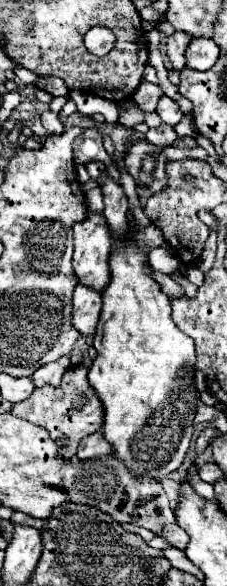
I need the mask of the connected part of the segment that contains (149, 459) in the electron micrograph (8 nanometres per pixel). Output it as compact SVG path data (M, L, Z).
M155 225L147 229L137 227L135 235L131 229L129 241L117 245L111 253L111 281L103 291L103 309L97 323L97 333L93 347L97 349L97 359L93 361L87 379L91 389L97 393L103 405L103 427L101 433L113 447L113 455L129 469L135 477L163 479L169 477L181 463L191 443L193 417L197 409L197 389L193 383L193 363L195 347L189 335L185 335L171 319L171 305L167 295L161 291L159 283L143 267L147 261L149 247L163 245L163 231Z

